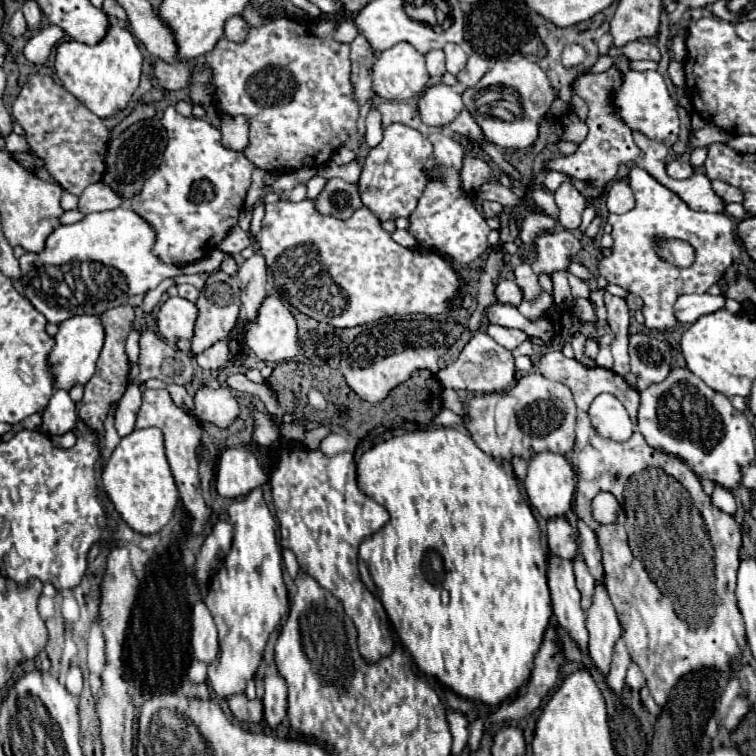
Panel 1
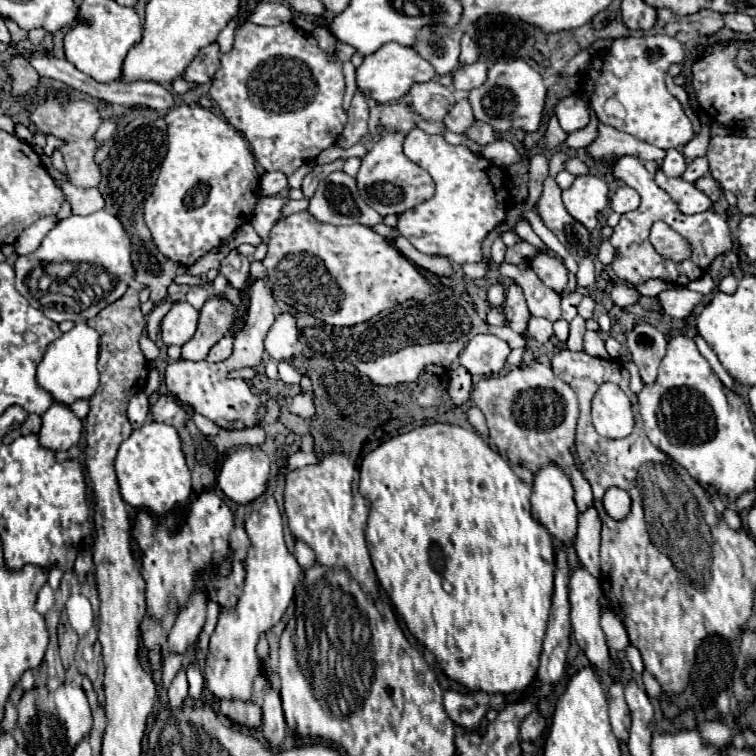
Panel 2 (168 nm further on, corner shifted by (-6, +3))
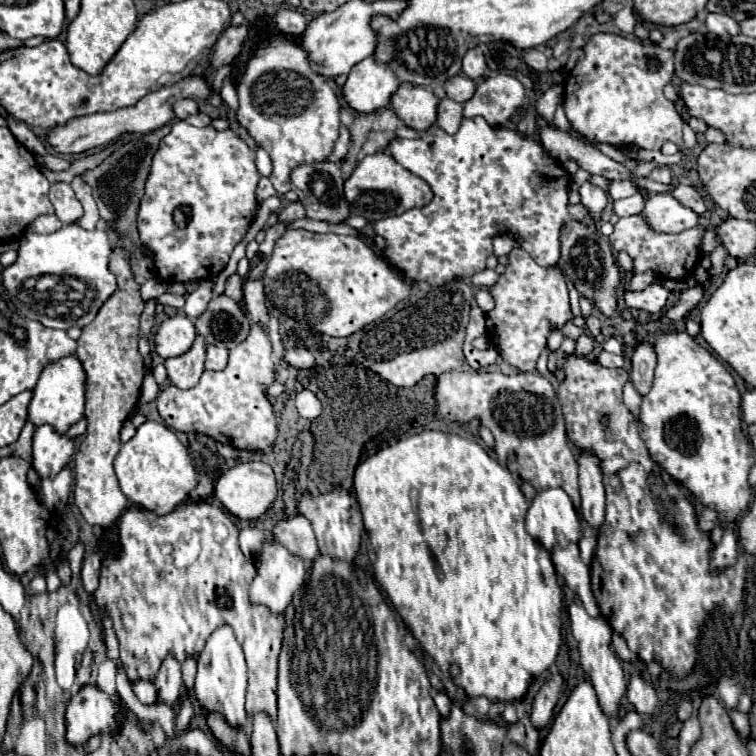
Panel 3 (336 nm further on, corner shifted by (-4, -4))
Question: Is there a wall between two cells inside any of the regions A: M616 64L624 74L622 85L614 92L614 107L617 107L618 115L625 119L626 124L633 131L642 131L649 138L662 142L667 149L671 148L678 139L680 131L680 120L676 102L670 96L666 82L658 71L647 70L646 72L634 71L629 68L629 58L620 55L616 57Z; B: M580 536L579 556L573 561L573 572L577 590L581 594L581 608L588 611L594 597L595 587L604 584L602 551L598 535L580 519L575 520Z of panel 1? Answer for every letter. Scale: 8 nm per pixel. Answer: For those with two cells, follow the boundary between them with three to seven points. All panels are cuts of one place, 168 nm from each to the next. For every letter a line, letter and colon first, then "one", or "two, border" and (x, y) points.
A: one
B: two, border (580, 554), (588, 570), (595, 586)

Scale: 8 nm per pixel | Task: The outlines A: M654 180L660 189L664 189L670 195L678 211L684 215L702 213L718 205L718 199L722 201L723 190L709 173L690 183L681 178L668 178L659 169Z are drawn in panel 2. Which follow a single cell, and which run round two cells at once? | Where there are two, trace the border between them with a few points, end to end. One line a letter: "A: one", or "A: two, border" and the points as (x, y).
A: two, border (694, 183), (693, 185), (714, 205)

